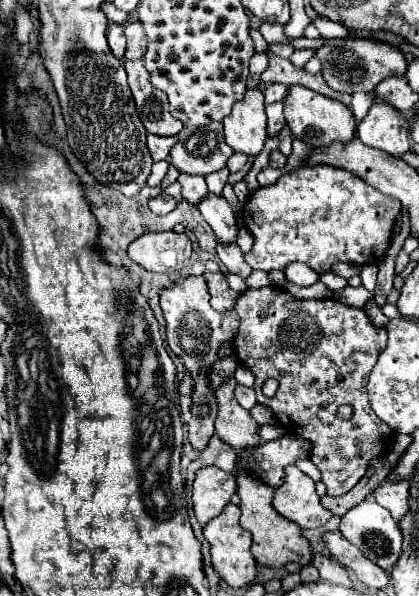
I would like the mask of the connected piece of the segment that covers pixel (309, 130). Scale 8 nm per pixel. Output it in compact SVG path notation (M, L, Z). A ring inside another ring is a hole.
M293 85L289 87L289 93L283 105L285 105L285 121L291 133L311 147L325 147L331 143L349 143L355 137L357 123L355 123L353 111L345 107L343 103L337 103L335 99L317 95L315 91L309 91L307 87Z

